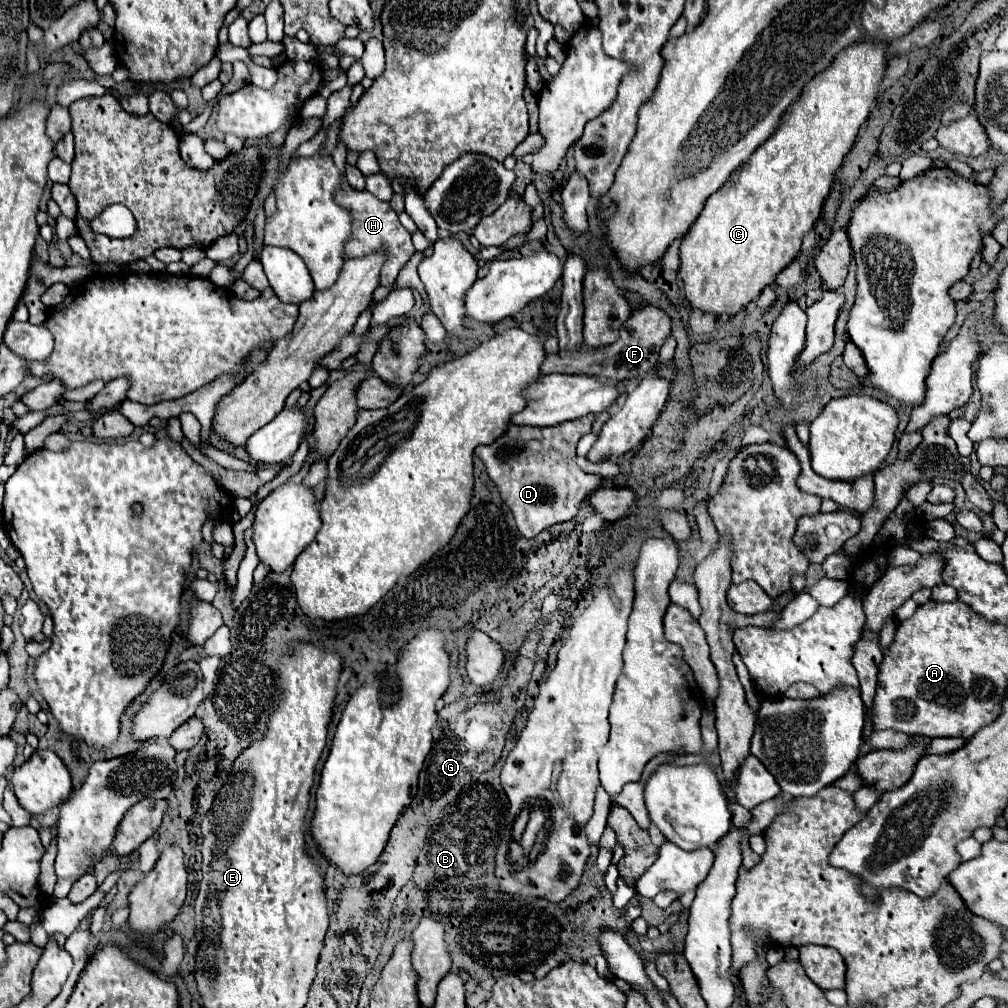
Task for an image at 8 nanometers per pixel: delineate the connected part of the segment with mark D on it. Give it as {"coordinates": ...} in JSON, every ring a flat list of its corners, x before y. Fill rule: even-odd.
{"coordinates":[[589,414,589,416,581,416,577,420,561,422,561,424,555,424,555,426,543,426,543,428,541,426,511,424,509,430,501,438,497,438,493,444,475,448,475,454,483,460,487,472,489,472,489,478,497,484,501,498,511,508,515,522,517,522,517,528,523,536,533,538,535,534,539,534,541,530,545,530,553,524,567,522,567,520,575,518,577,512,581,510,581,504,589,498,589,492,593,494,601,486,603,476,587,474,585,470,581,470,577,466,577,454,575,454,579,438,591,432,593,420,595,420,595,416]]}

